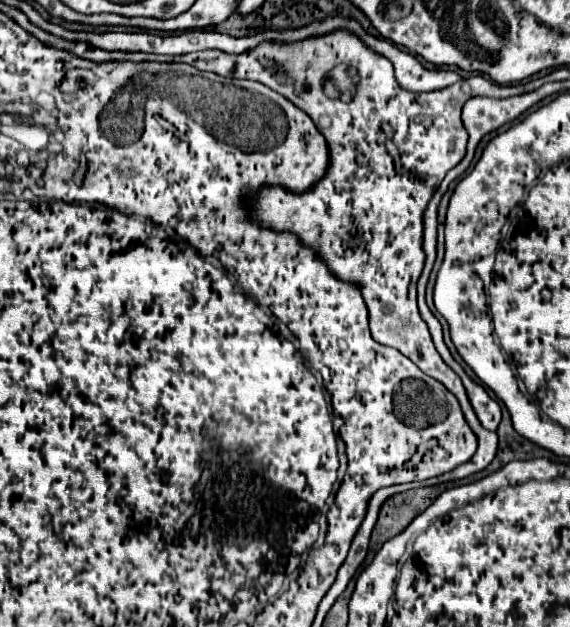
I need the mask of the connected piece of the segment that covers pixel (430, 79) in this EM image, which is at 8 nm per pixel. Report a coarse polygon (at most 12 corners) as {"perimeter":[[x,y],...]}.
{"perimeter":[[352,18],[348,32],[392,62],[406,92],[432,92],[460,80],[452,70],[426,70],[410,52],[370,36]]}

